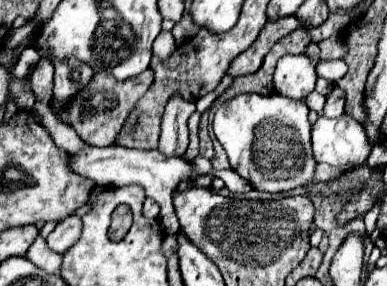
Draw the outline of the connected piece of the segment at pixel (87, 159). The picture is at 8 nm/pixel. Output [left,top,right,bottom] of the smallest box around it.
[70,145,194,235]

